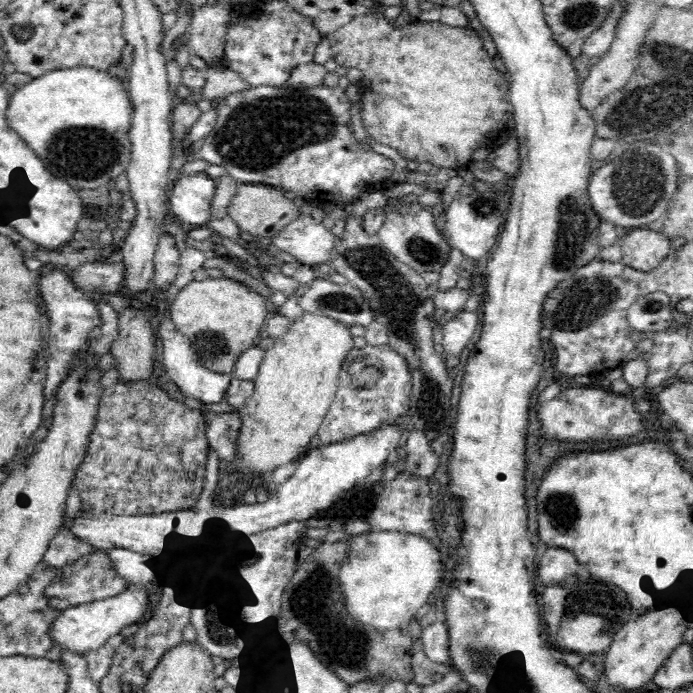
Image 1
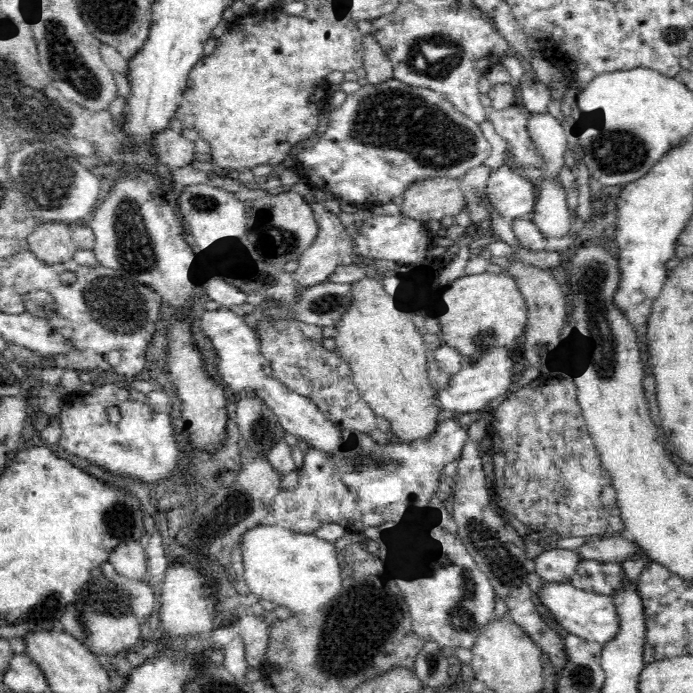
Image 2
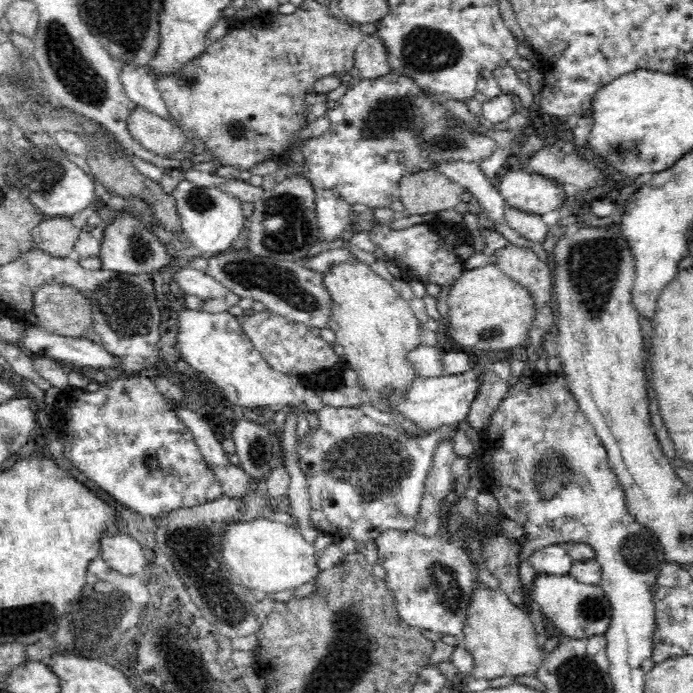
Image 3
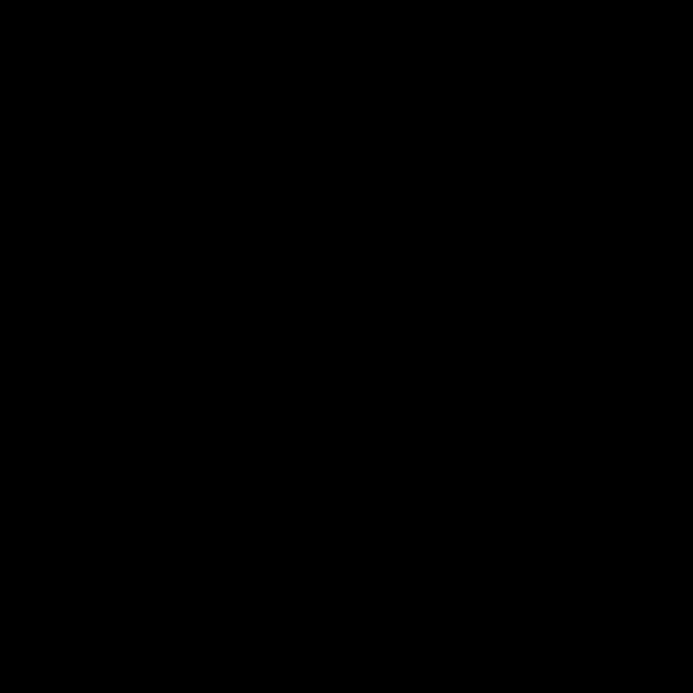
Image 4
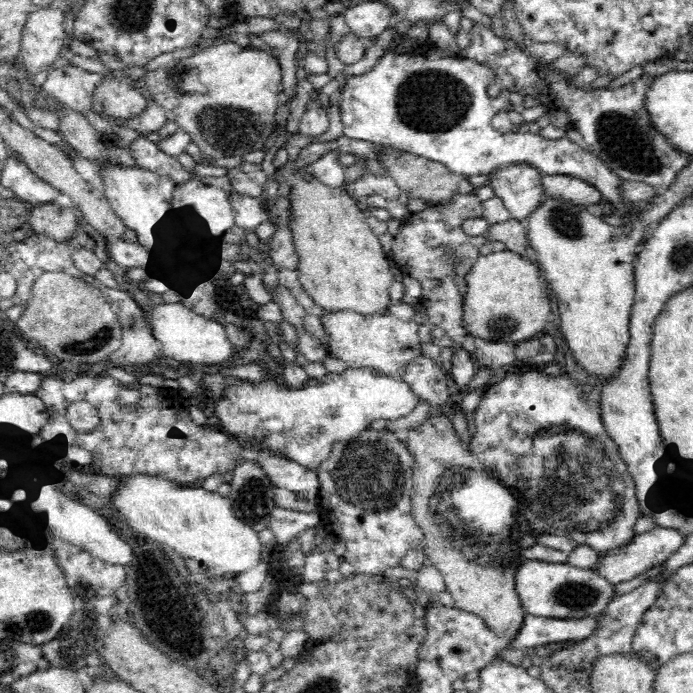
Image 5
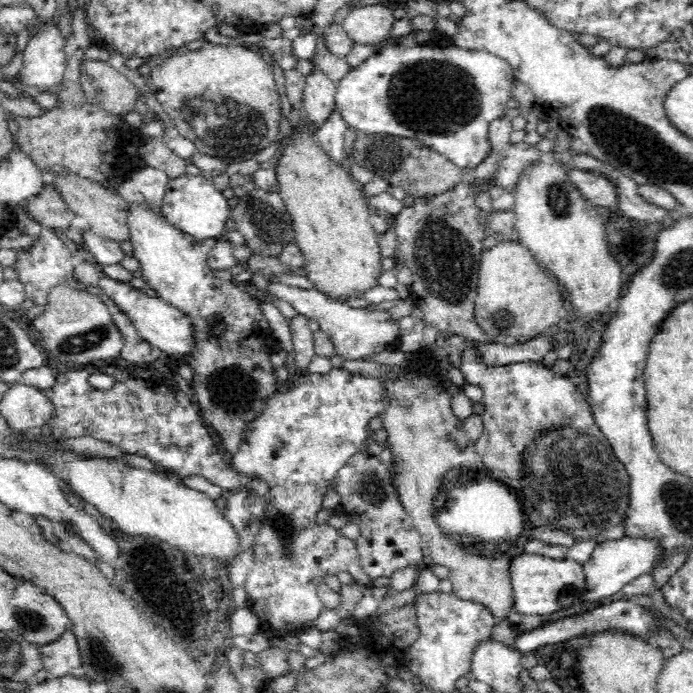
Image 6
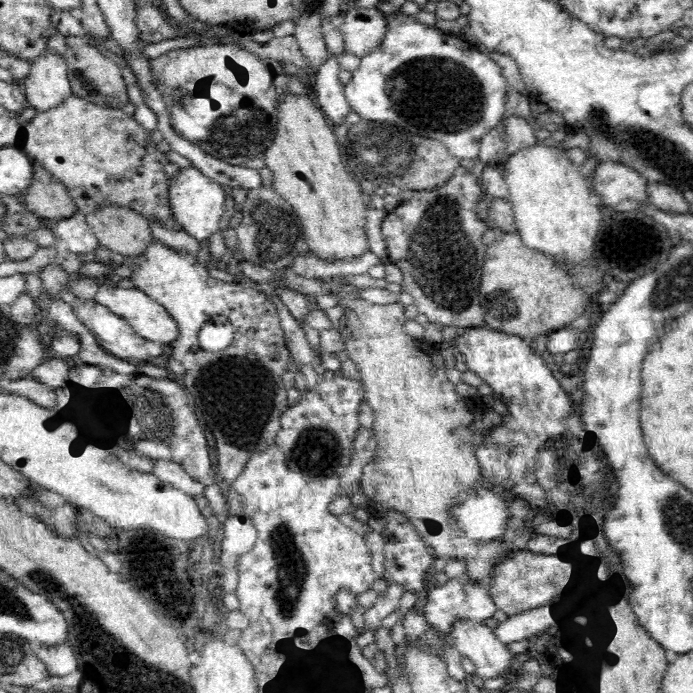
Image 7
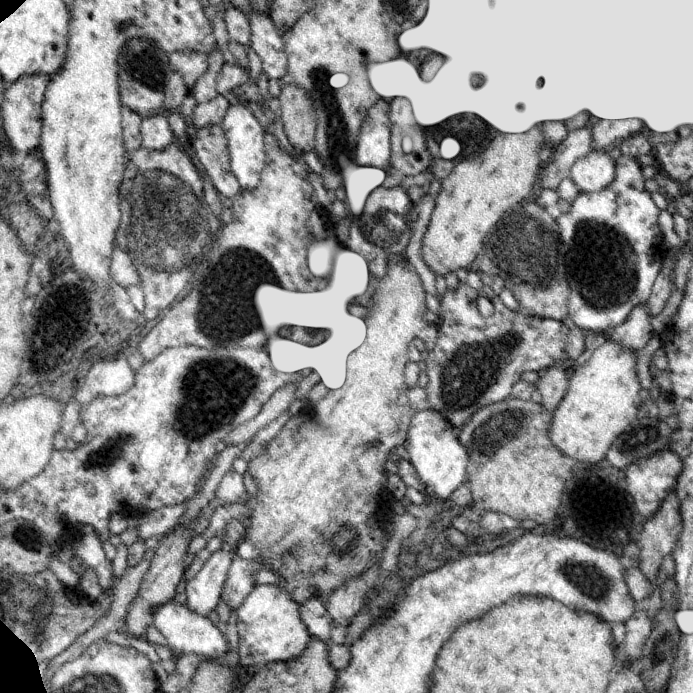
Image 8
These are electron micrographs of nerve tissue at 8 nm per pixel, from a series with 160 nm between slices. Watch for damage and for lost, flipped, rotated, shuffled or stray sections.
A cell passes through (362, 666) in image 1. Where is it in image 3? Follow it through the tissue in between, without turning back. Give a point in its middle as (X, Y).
(345, 643)

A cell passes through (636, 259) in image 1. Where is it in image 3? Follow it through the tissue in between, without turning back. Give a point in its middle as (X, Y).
(58, 237)

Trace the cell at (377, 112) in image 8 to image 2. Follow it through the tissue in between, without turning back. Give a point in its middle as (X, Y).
(218, 219)

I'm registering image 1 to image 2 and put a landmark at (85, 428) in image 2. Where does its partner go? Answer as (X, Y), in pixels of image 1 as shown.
(607, 428)

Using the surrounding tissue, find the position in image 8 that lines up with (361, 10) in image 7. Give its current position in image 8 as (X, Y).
(623, 154)

